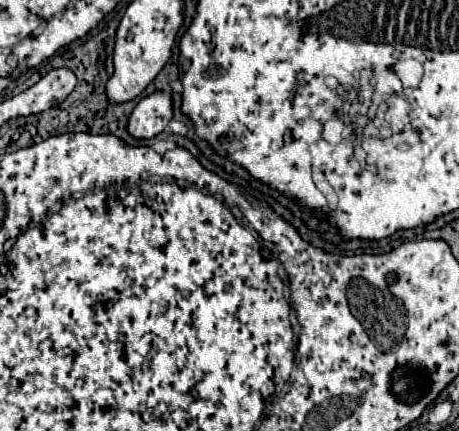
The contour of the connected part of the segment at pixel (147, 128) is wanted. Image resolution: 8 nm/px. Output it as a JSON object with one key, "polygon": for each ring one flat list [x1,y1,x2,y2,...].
{"polygon":[[157,90,139,100,129,116,127,130,135,138,153,138,155,134,163,132,173,118,173,100,169,94]]}

